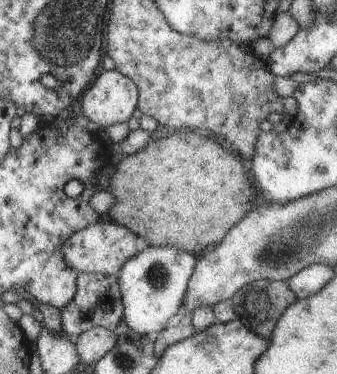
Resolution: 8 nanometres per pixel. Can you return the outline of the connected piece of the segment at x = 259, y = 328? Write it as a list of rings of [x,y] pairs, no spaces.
[[[261,279],[242,287],[230,300],[237,318],[252,333],[270,339],[280,315],[297,297],[287,282]]]

